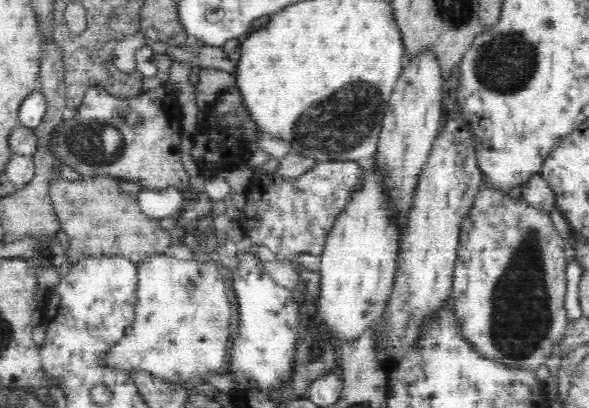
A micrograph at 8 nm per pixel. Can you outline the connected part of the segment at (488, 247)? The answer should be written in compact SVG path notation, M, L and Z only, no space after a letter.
M483 189L475 195L469 217L460 228L451 303L461 334L481 356L511 368L535 371L553 355L570 322L563 306L567 287L565 244L549 213L529 203L513 201L503 192Z

